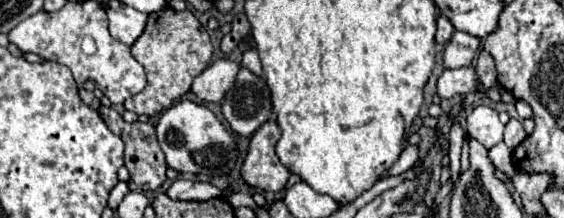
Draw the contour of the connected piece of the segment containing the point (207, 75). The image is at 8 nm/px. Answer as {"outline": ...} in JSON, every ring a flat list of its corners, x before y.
{"outline":[[230,59,214,61,192,81,192,93,202,101,220,103,226,91,234,85,238,69,240,65]]}

